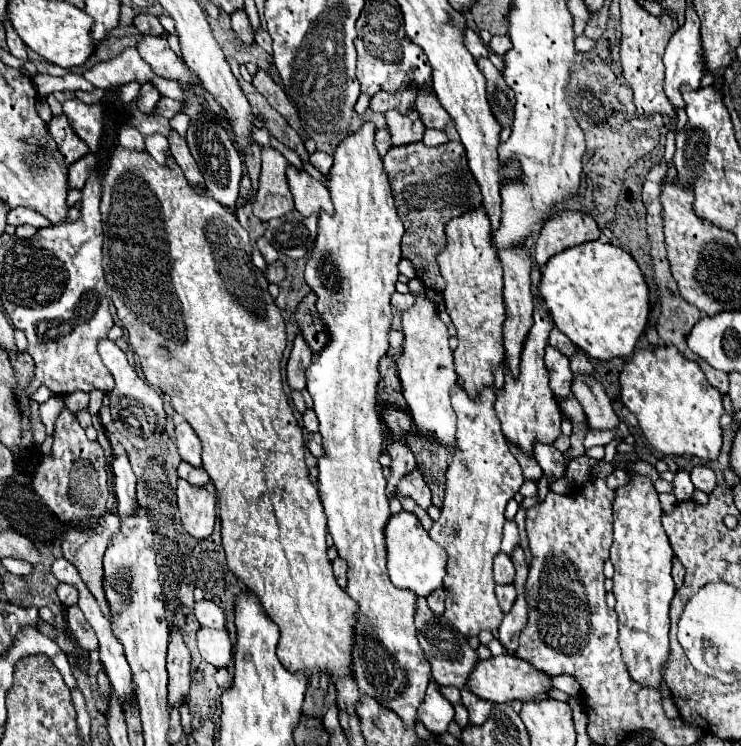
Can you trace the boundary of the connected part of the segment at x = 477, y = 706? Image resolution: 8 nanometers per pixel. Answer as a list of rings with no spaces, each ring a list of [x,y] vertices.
[[[467,688],[461,690],[461,702],[463,702],[463,706],[469,712],[469,726],[479,726],[479,724],[483,724],[489,718],[489,712],[491,712],[493,704],[487,702],[487,700],[477,698]]]

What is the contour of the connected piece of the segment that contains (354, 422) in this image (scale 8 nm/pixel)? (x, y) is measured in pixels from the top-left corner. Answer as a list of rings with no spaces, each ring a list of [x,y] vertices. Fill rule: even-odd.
[[[363,122],[361,128],[353,134],[349,134],[345,140],[341,140],[337,146],[335,146],[335,152],[333,152],[333,166],[329,170],[329,192],[331,192],[331,200],[333,200],[333,206],[335,206],[335,212],[333,214],[325,214],[321,212],[319,214],[319,234],[317,234],[317,240],[315,240],[315,246],[309,250],[309,258],[307,258],[307,266],[305,266],[305,282],[309,284],[309,288],[313,290],[313,294],[317,296],[317,310],[319,314],[323,316],[323,322],[329,330],[329,344],[323,348],[323,352],[319,356],[313,356],[313,362],[307,370],[307,390],[315,402],[315,414],[321,422],[321,428],[319,428],[319,434],[323,436],[323,448],[325,448],[325,456],[319,458],[319,494],[321,494],[321,504],[323,504],[323,510],[325,510],[325,516],[327,516],[327,532],[333,536],[333,542],[335,542],[335,548],[337,548],[337,554],[347,562],[347,578],[349,578],[349,584],[345,588],[345,592],[357,602],[359,610],[357,610],[357,624],[355,624],[355,644],[353,644],[353,678],[357,680],[357,686],[359,686],[359,692],[375,698],[381,706],[393,710],[407,728],[413,728],[415,720],[417,720],[417,708],[419,704],[423,702],[425,698],[425,688],[431,680],[431,666],[429,662],[425,660],[421,648],[419,648],[419,642],[417,642],[417,632],[415,632],[415,622],[413,622],[413,616],[415,616],[415,600],[417,596],[411,592],[411,590],[401,590],[397,586],[391,584],[389,580],[389,574],[387,574],[387,566],[385,566],[385,556],[387,556],[387,548],[385,548],[385,524],[391,516],[389,512],[389,498],[385,496],[385,476],[383,476],[383,466],[377,462],[379,454],[383,452],[381,446],[383,446],[383,438],[381,438],[381,432],[383,432],[383,426],[381,426],[381,420],[379,420],[379,414],[375,410],[375,396],[377,396],[377,382],[379,382],[379,372],[377,372],[377,364],[381,360],[381,356],[387,354],[389,350],[389,340],[387,340],[387,332],[391,328],[391,294],[395,292],[395,282],[397,282],[397,264],[401,260],[401,238],[405,234],[405,228],[403,228],[403,222],[401,218],[397,216],[397,210],[395,210],[395,204],[393,204],[393,198],[391,198],[391,186],[389,186],[389,178],[383,170],[383,160],[381,156],[377,154],[377,148],[375,148],[375,124],[373,122]]]

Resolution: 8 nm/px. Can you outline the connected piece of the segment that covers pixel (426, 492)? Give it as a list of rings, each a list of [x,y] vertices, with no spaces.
[[[417,470],[409,472],[397,486],[397,496],[407,496],[413,498],[423,510],[427,510],[431,506],[431,490],[425,484],[425,480],[421,478],[421,474]]]

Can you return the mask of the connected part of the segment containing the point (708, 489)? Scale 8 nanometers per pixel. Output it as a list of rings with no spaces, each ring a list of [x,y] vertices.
[[[699,464],[691,470],[691,480],[693,480],[695,488],[705,494],[711,494],[715,488],[715,472],[705,464]]]

